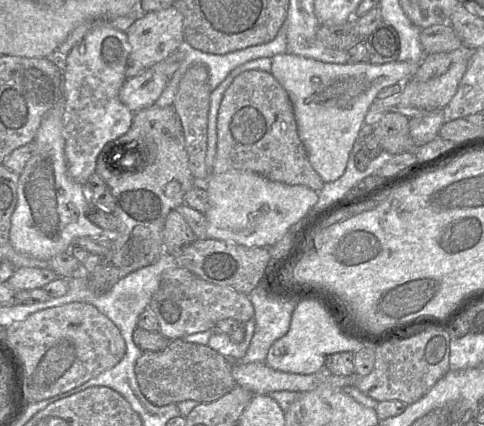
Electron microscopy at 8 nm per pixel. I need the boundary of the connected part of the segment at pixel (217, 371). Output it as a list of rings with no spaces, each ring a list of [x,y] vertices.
[[[181,339],[171,340],[168,346],[159,352],[143,351],[135,365],[135,375],[139,388],[149,402],[156,406],[165,406],[185,400],[209,403],[229,393],[236,382],[232,375],[232,366],[224,356],[208,345],[183,342]]]

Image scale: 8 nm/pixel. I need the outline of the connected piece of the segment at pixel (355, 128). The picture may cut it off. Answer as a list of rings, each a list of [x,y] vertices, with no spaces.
[[[291,53],[275,55],[271,74],[286,90],[293,105],[299,137],[313,169],[325,183],[344,173],[350,152],[377,94],[385,87],[413,77],[420,63],[333,64]]]

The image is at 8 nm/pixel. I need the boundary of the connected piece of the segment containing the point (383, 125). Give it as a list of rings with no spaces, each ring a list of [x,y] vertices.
[[[389,112],[376,125],[371,125],[382,150],[395,155],[417,148],[410,136],[409,120],[400,113]]]

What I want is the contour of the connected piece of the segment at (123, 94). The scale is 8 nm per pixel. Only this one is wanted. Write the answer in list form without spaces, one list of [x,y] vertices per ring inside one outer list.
[[[152,68],[145,69],[140,75],[125,81],[119,92],[120,101],[135,113],[154,105],[168,82],[165,75]]]

